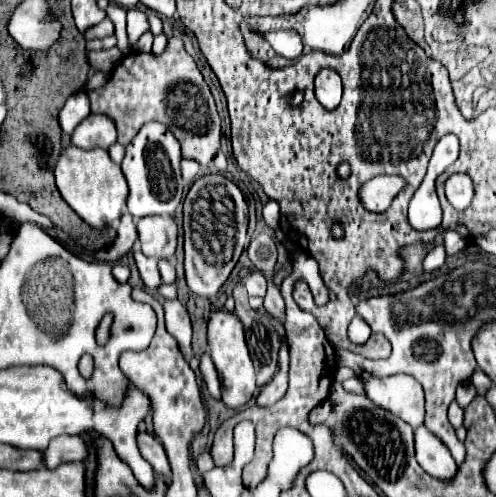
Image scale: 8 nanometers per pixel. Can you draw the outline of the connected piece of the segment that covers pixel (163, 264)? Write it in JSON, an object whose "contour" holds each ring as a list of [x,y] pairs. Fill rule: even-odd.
{"contour":[[[158,261],[158,267],[160,267],[160,275],[162,275],[162,281],[172,285],[176,281],[176,271],[174,271],[174,263],[170,261]]]}

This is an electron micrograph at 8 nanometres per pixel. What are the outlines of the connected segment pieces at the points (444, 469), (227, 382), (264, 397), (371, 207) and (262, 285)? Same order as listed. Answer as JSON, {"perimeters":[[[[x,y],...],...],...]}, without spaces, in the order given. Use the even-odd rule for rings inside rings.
{"perimeters":[[[[424,425],[414,429],[414,443],[416,459],[426,473],[440,481],[450,481],[454,477],[458,465],[448,453],[448,447],[438,437],[432,437],[432,433],[428,433]]],[[[214,311],[210,315],[210,323],[208,323],[208,349],[210,349],[210,357],[216,365],[220,383],[222,383],[222,401],[226,407],[230,409],[240,409],[244,407],[256,391],[256,373],[254,373],[254,365],[244,341],[244,329],[242,323],[236,319],[236,315],[226,313],[226,311]]],[[[284,343],[279,351],[279,371],[273,376],[271,382],[260,389],[256,397],[259,406],[271,406],[279,401],[288,387],[289,347]]],[[[395,175],[374,177],[360,187],[358,199],[364,205],[364,209],[372,213],[384,213],[386,207],[390,206],[390,201],[404,188],[405,184],[402,177]]],[[[254,269],[248,277],[246,277],[246,289],[248,289],[249,296],[264,297],[267,291],[267,280],[264,275]]]]}

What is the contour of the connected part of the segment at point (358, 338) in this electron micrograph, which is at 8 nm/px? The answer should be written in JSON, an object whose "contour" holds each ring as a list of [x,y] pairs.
{"contour":[[[354,317],[348,327],[348,339],[354,345],[362,345],[368,341],[368,337],[370,337],[370,327],[364,321],[360,321],[360,317]]]}

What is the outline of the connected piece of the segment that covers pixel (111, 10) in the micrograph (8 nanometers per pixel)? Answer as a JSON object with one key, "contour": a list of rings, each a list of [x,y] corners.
{"contour":[[[110,1],[110,5],[106,7],[106,13],[108,13],[108,19],[114,23],[116,31],[116,39],[118,39],[118,47],[120,51],[126,55],[128,53],[128,37],[126,37],[126,9],[116,5],[114,1]]]}

